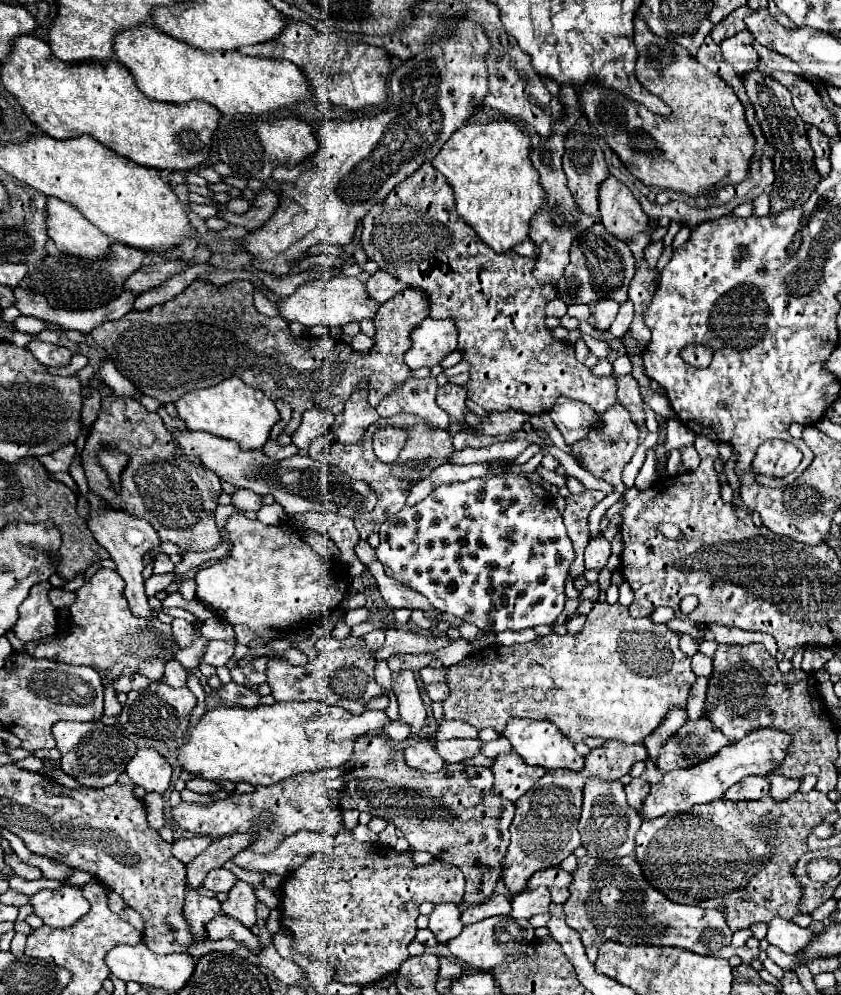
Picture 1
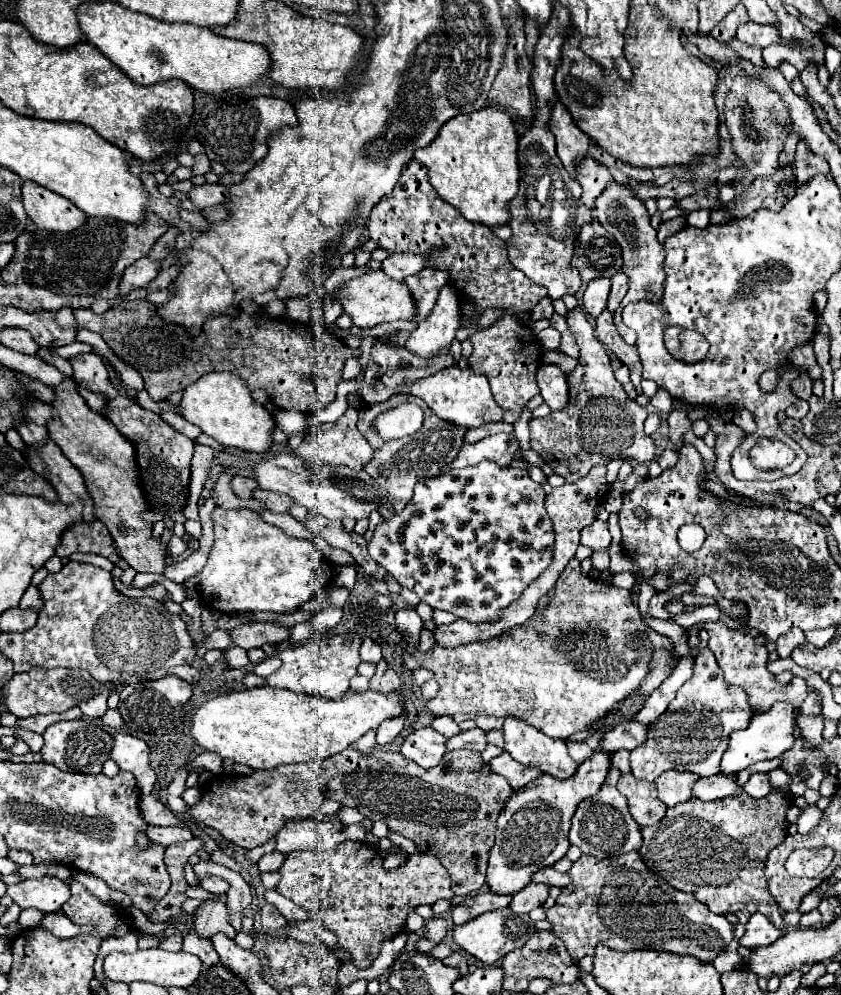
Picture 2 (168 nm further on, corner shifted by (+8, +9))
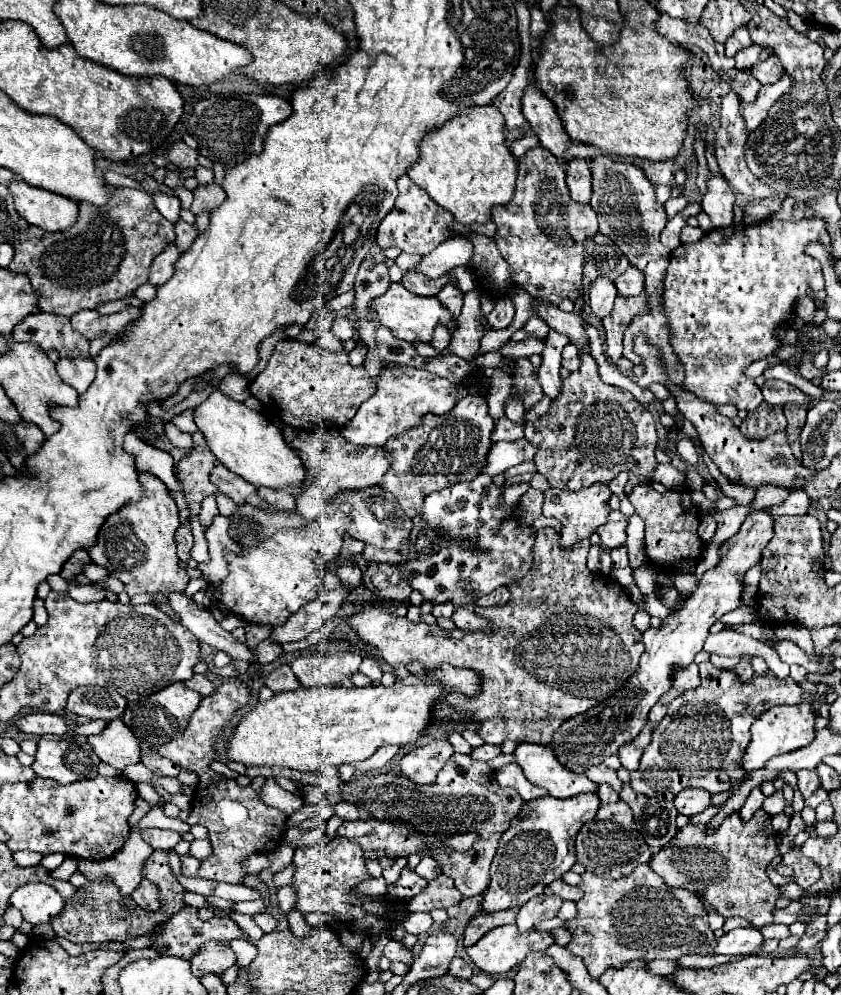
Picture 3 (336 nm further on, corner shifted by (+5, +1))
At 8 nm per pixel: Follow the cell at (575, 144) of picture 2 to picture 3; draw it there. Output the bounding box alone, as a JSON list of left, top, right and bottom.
[522,82,570,158]

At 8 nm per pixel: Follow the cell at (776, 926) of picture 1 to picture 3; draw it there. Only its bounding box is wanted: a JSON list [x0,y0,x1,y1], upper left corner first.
[714,928,762,956]

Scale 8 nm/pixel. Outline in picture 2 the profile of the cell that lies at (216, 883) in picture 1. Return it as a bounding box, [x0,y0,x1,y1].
[201,876,229,894]

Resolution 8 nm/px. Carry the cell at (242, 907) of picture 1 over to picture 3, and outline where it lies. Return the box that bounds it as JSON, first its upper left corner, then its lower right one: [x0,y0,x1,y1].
[192,942,236,978]

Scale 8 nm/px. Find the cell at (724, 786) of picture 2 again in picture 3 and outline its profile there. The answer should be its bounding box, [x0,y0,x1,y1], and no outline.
[674,790,710,816]

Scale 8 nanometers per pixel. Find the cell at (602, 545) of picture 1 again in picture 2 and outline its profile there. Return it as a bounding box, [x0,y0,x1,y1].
[581,520,611,552]

